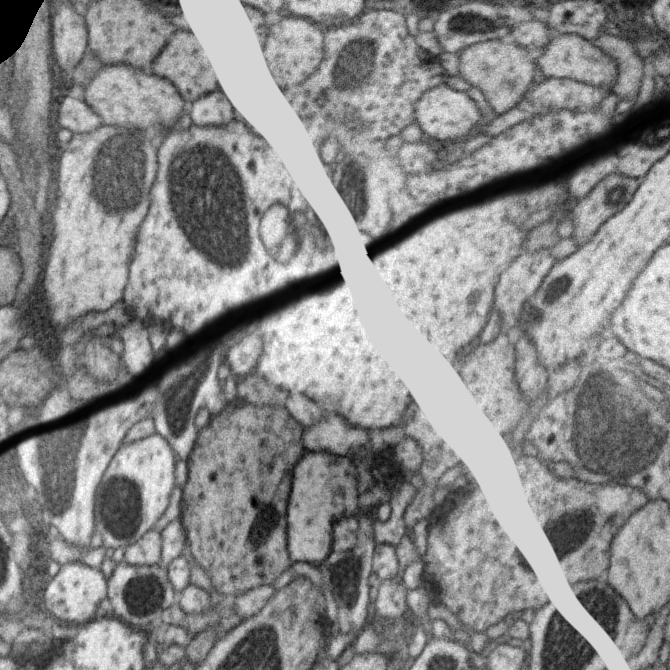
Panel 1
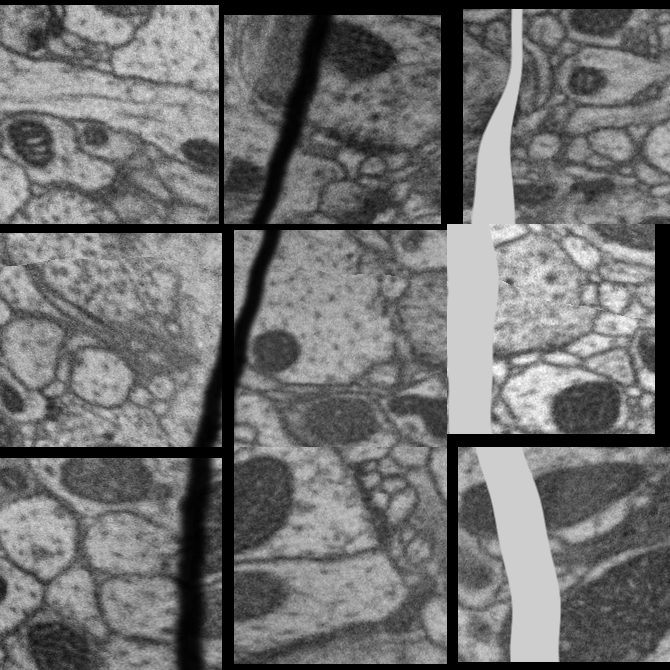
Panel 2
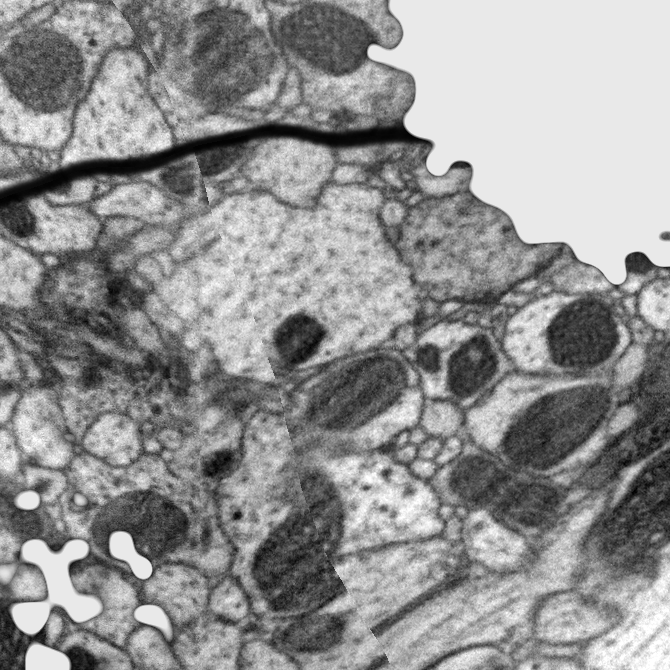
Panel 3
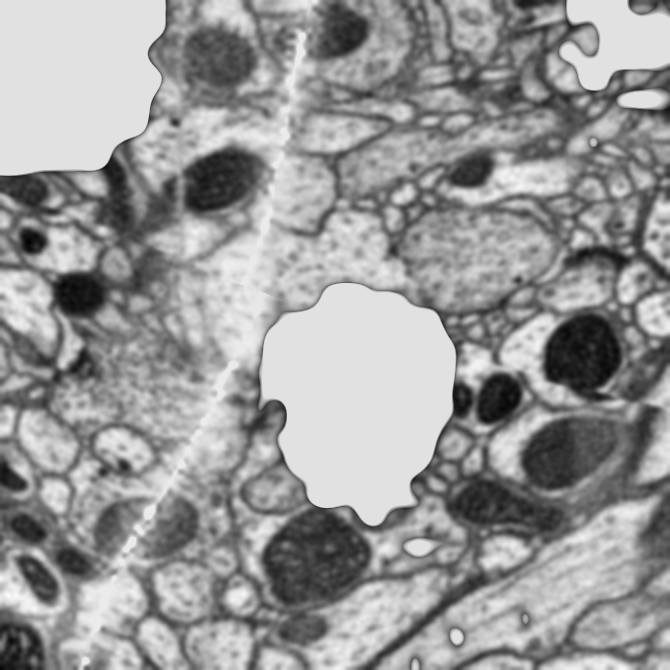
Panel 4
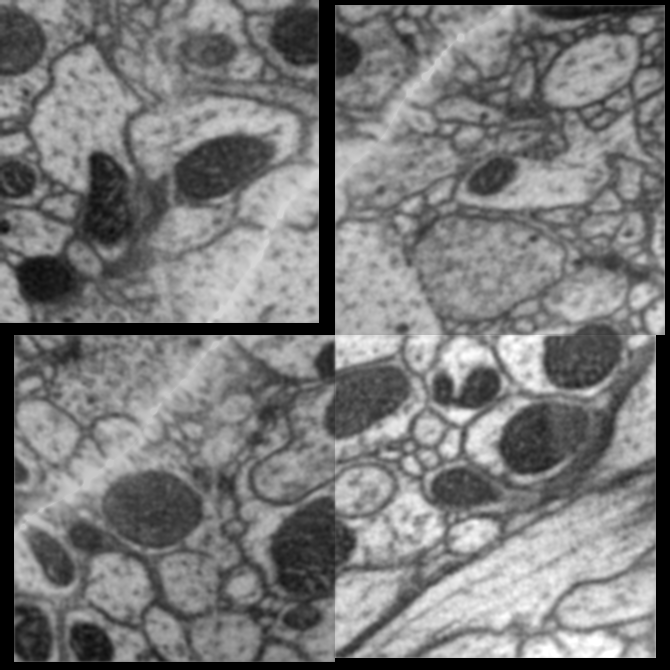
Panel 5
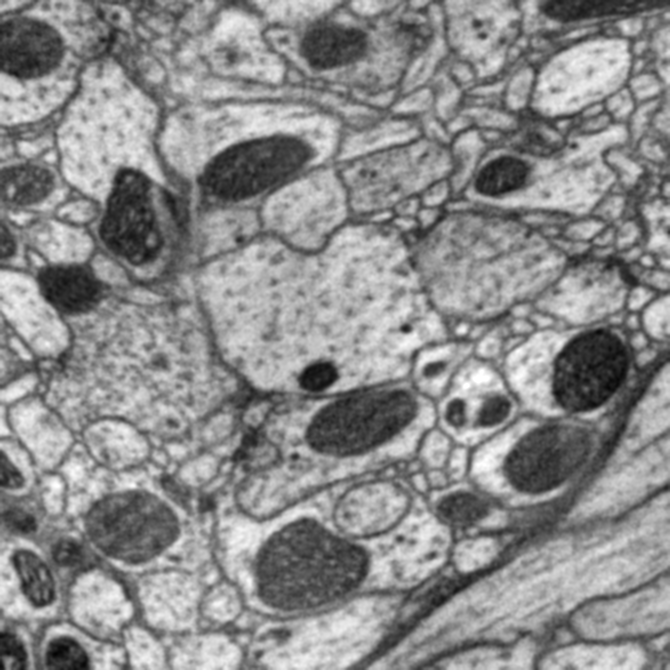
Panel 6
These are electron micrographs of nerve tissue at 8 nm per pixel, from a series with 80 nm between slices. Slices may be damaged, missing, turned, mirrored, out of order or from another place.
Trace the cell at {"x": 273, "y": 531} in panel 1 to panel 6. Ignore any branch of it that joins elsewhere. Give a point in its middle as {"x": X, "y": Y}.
{"x": 478, "y": 267}

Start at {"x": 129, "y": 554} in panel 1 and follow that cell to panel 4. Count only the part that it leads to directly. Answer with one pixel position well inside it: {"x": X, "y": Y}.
{"x": 589, "y": 282}

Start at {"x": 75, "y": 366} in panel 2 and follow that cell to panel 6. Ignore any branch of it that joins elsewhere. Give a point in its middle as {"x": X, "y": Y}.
{"x": 116, "y": 444}

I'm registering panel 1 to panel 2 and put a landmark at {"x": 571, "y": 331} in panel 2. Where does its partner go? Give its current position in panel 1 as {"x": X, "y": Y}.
{"x": 193, "y": 527}

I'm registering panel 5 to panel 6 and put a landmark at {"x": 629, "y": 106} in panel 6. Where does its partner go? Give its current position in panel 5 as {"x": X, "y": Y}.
{"x": 630, "y": 104}

